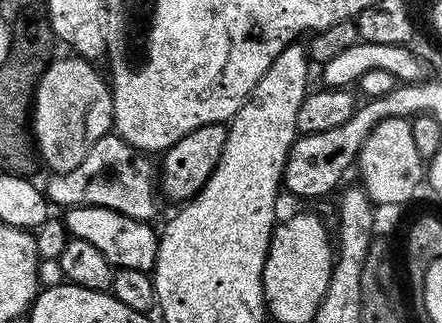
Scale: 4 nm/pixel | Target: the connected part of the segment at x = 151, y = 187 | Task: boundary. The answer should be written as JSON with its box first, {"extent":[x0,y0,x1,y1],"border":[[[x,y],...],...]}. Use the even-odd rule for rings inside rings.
{"extent":[45,133,160,220],"border":[[[108,133],[88,149],[77,169],[48,174],[45,194],[60,209],[104,207],[117,213],[125,213],[125,217],[154,220],[154,215],[159,211],[160,199],[157,194],[157,167],[147,159],[150,158],[130,147],[120,135]]]}

